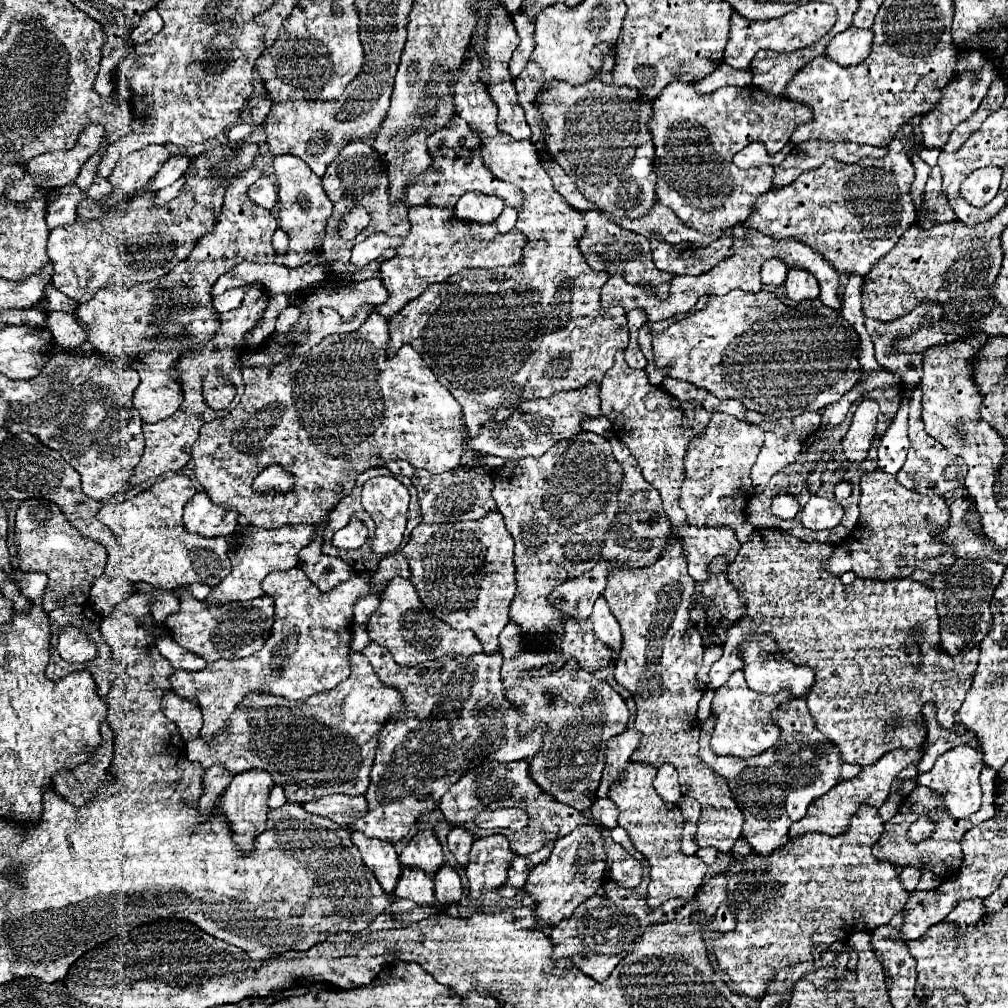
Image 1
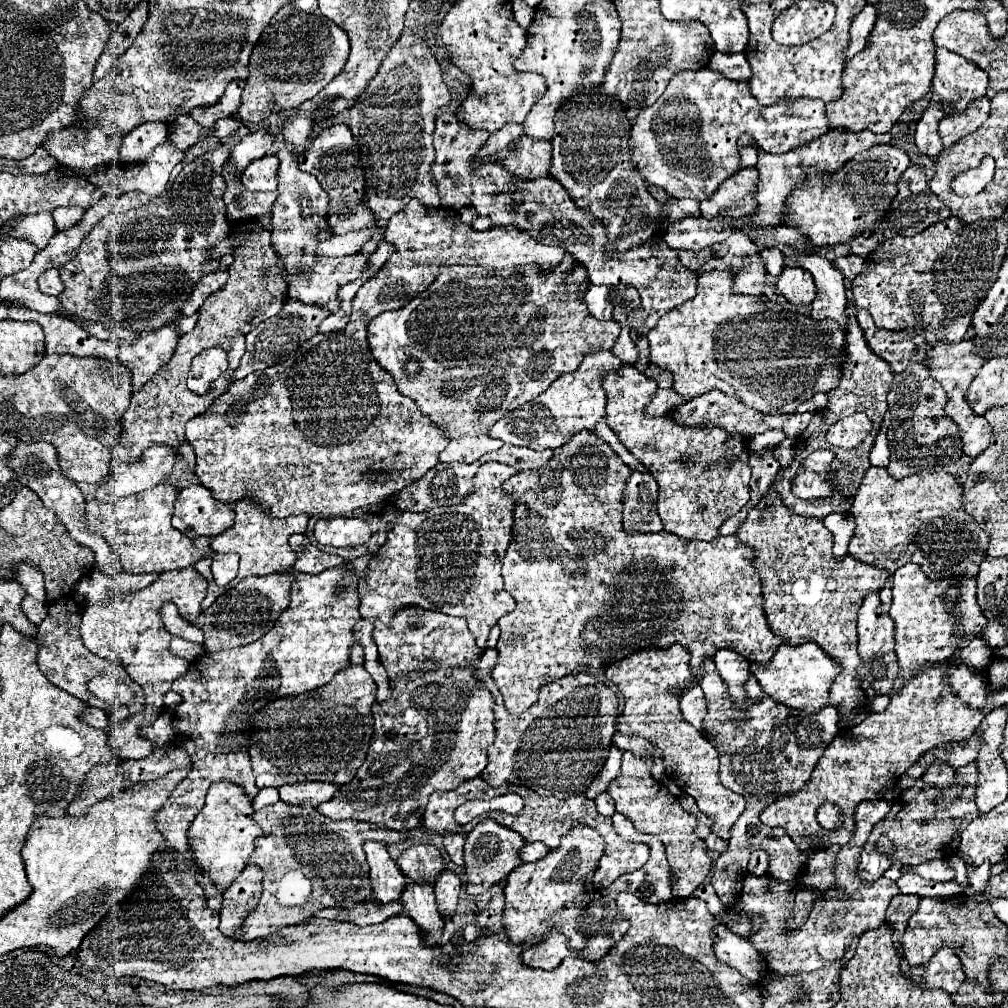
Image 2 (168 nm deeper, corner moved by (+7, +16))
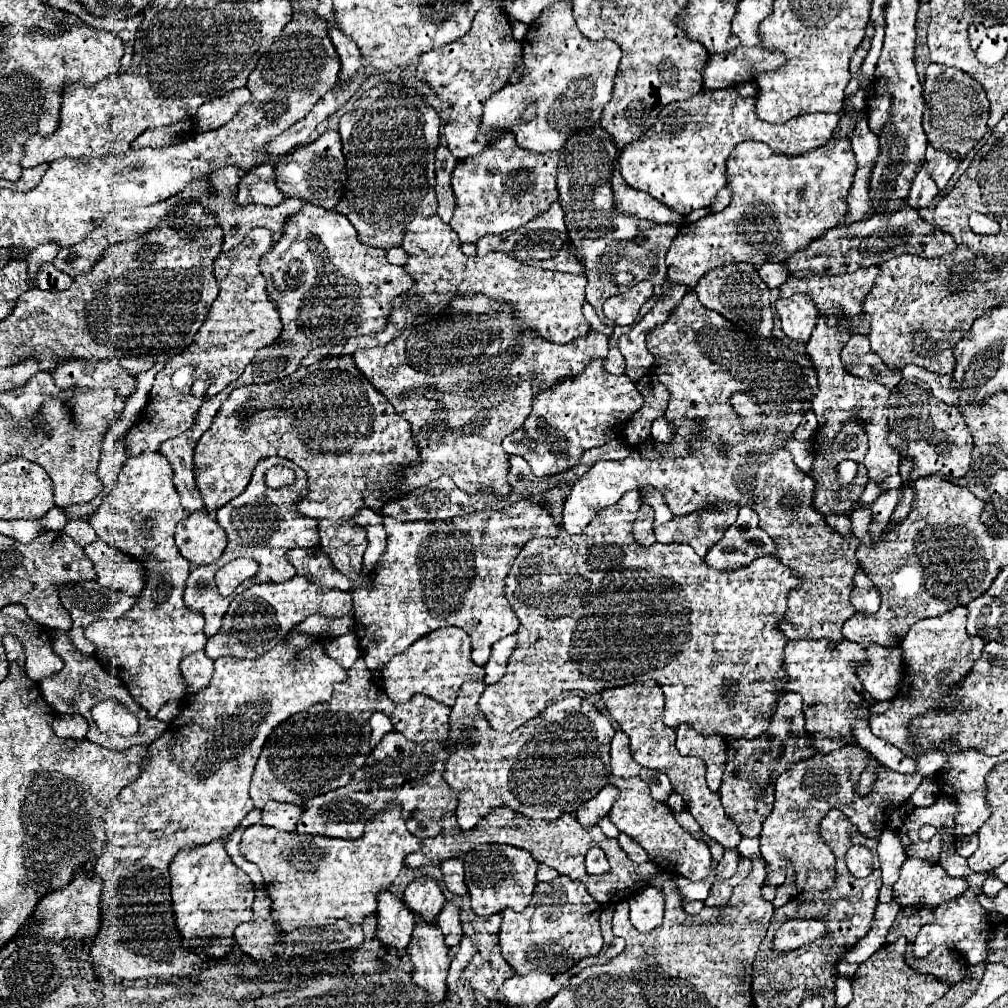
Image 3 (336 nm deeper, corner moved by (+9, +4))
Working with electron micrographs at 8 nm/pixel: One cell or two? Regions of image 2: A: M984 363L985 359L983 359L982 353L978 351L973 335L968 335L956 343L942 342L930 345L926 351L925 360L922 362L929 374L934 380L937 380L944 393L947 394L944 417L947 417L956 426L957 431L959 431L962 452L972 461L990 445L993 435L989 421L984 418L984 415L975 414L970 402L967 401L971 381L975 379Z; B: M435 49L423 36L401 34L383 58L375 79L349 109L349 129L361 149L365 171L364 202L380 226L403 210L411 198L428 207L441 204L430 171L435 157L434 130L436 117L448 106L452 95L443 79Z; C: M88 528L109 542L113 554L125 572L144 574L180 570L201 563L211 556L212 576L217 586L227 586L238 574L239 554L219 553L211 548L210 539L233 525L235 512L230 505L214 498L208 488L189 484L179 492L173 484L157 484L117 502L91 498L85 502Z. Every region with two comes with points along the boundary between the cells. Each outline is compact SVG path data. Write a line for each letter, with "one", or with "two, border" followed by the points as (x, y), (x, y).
A: one
B: one
C: two, border (179, 492), (173, 502), (171, 523), (187, 536), (207, 535), (210, 538)

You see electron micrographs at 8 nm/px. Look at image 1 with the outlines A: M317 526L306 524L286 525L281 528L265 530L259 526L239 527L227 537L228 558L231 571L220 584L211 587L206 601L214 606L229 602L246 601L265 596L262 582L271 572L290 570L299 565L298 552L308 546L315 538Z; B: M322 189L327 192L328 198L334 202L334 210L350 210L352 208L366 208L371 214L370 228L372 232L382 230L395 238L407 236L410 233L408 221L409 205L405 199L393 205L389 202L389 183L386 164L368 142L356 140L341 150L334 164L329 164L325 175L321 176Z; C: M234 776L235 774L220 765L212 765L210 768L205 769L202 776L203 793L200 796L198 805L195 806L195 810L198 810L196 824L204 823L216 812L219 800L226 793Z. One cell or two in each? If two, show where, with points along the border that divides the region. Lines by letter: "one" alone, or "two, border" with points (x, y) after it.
A: one
B: one
C: one

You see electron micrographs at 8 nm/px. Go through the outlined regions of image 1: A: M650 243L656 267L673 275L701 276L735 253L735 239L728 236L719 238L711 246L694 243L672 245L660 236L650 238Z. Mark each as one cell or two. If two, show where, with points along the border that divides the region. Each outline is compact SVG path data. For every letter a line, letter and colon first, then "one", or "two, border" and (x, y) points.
A: one

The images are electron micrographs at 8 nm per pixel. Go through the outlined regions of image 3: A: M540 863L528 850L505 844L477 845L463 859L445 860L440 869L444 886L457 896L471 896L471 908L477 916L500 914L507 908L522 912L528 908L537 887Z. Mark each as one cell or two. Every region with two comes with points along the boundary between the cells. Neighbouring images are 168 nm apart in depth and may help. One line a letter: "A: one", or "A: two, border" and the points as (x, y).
A: two, border (462, 859), (463, 879), (468, 893)

